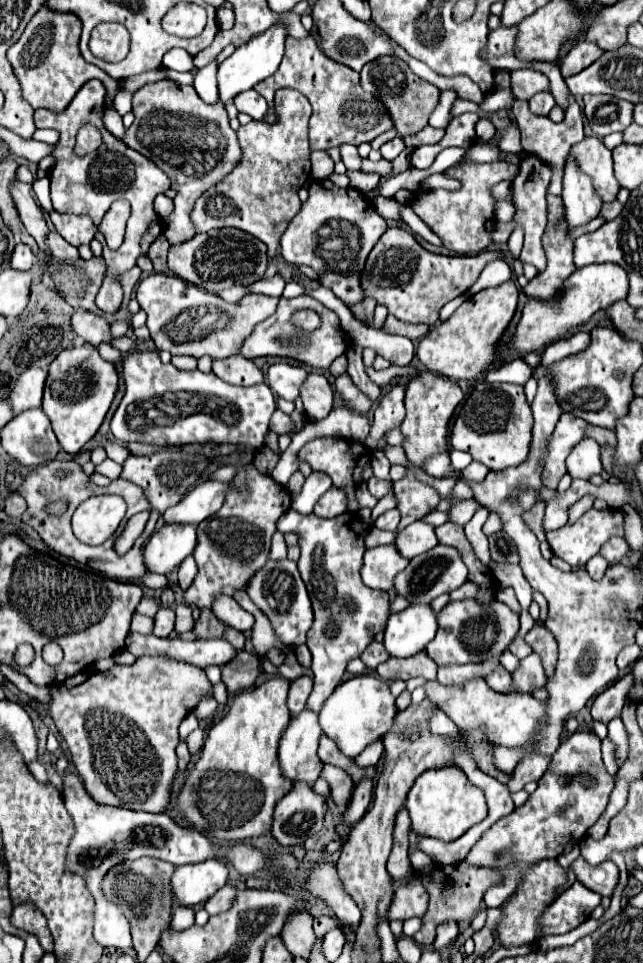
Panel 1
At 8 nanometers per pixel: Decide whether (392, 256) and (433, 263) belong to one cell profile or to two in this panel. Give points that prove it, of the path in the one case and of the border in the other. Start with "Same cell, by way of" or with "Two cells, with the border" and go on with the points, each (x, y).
Same cell, by way of (415, 253)

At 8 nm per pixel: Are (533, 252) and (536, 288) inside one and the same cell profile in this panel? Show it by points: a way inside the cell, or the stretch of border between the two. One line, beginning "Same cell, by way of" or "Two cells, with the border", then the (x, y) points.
Two cells, with the border (539, 271), (544, 271), (545, 267), (547, 266), (547, 258), (541, 241), (543, 233), (547, 228), (547, 225)

